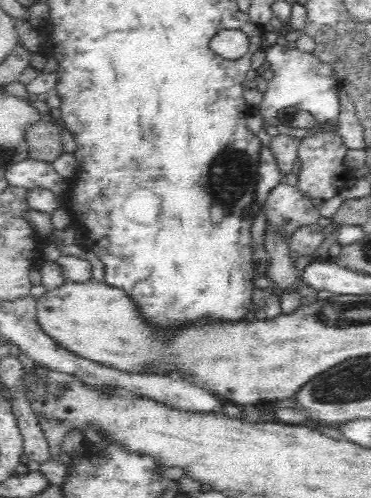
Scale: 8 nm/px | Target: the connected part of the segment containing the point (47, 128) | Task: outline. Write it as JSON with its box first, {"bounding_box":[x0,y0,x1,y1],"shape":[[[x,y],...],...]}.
{"bounding_box":[24,120,64,162],"shape":[[[37,120],[25,129],[24,138],[28,157],[35,161],[52,162],[64,152],[57,120]]]}

